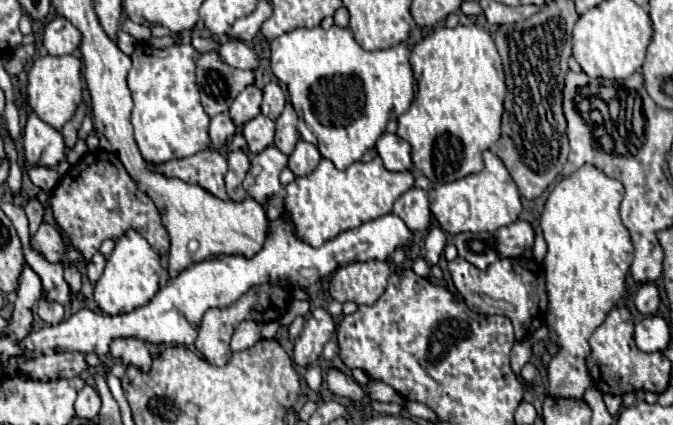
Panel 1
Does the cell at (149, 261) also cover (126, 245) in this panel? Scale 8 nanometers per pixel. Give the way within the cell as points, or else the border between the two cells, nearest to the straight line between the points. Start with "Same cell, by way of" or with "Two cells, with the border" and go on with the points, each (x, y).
Same cell, by way of (141, 253)

